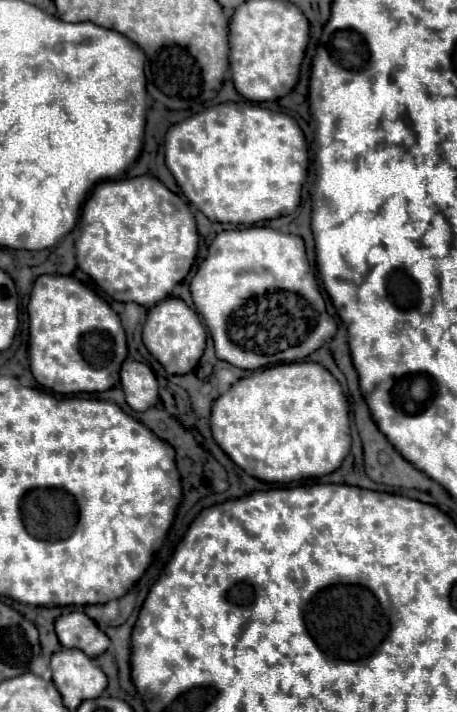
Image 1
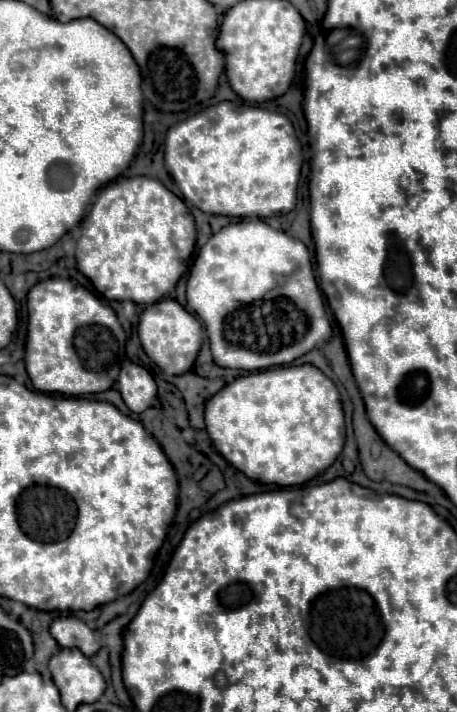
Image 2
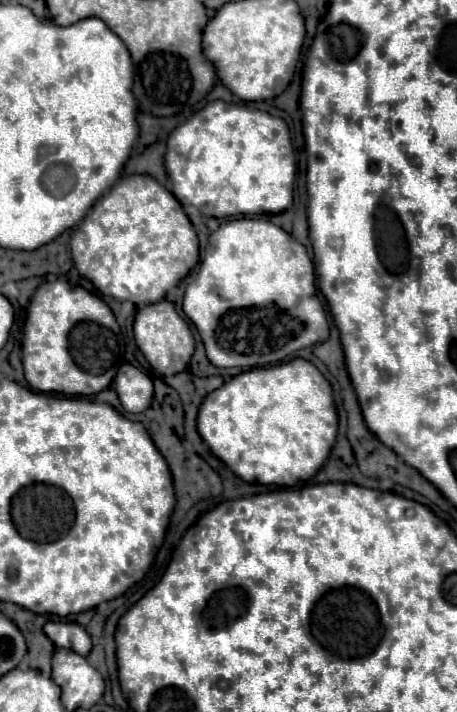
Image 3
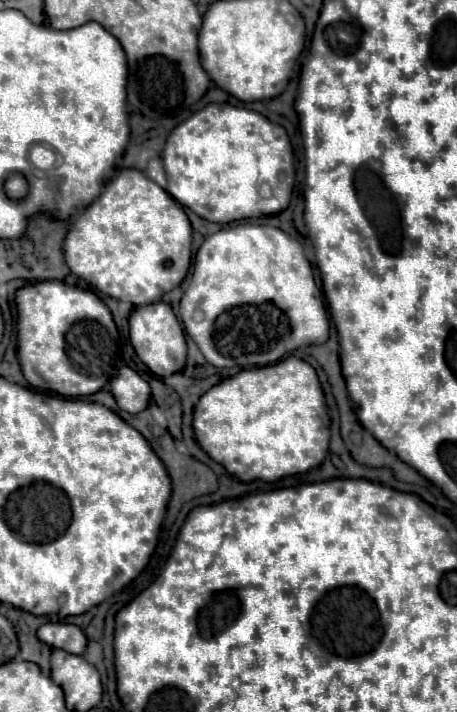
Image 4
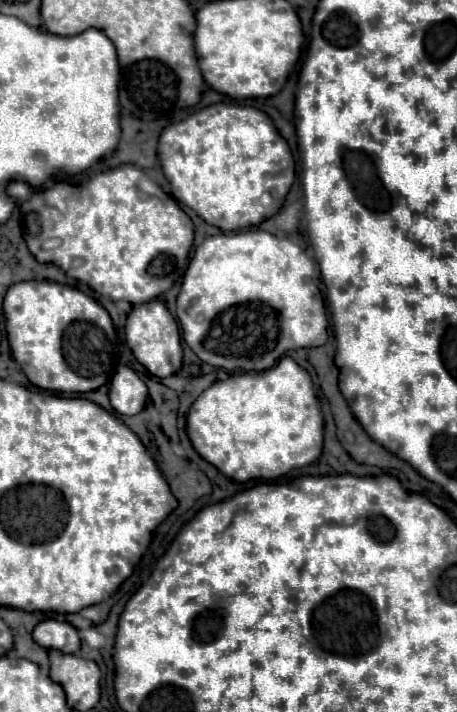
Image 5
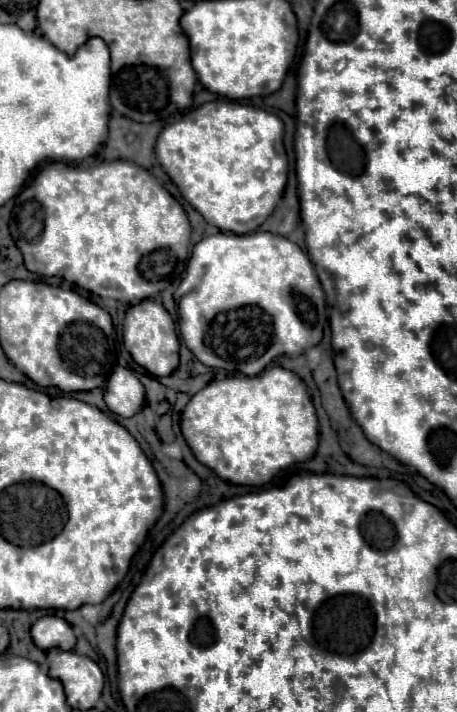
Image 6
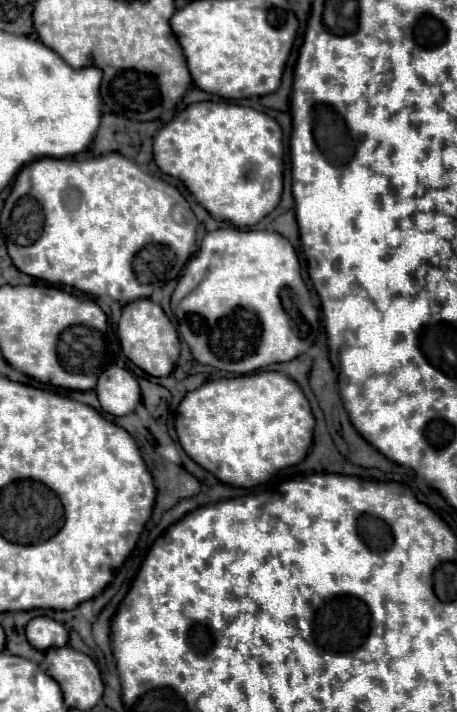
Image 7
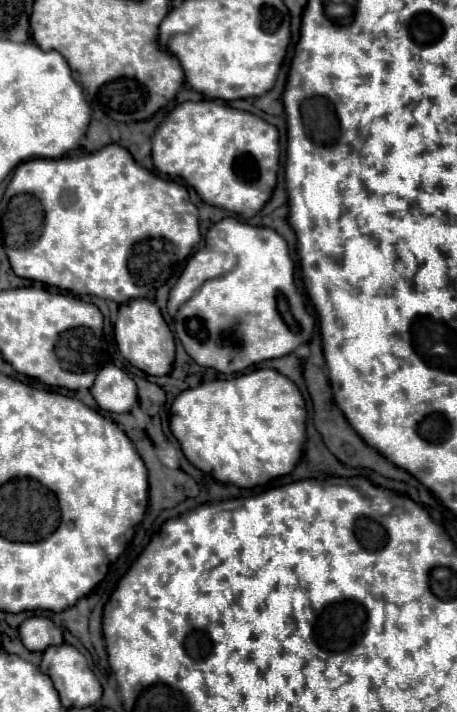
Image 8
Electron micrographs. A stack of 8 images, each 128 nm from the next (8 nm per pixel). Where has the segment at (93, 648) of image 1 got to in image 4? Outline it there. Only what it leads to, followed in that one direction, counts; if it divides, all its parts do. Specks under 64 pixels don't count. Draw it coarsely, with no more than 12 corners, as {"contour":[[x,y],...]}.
{"contour":[[48,622],[38,638],[70,654],[86,650],[86,636],[74,624]]}

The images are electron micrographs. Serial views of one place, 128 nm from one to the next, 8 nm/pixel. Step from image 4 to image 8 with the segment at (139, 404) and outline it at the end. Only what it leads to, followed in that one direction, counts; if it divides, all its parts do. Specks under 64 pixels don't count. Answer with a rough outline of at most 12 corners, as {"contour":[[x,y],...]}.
{"contour":[[114,364],[98,372],[90,392],[106,412],[130,412],[134,380]]}

